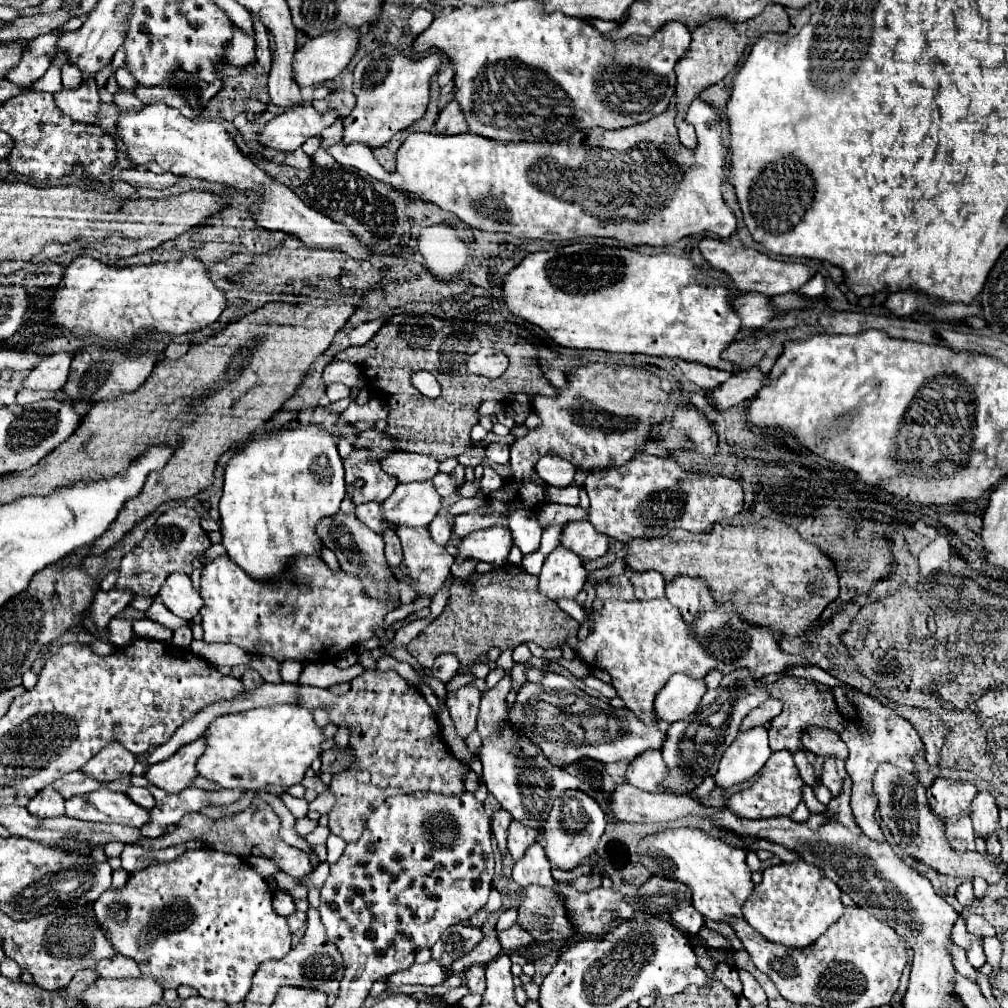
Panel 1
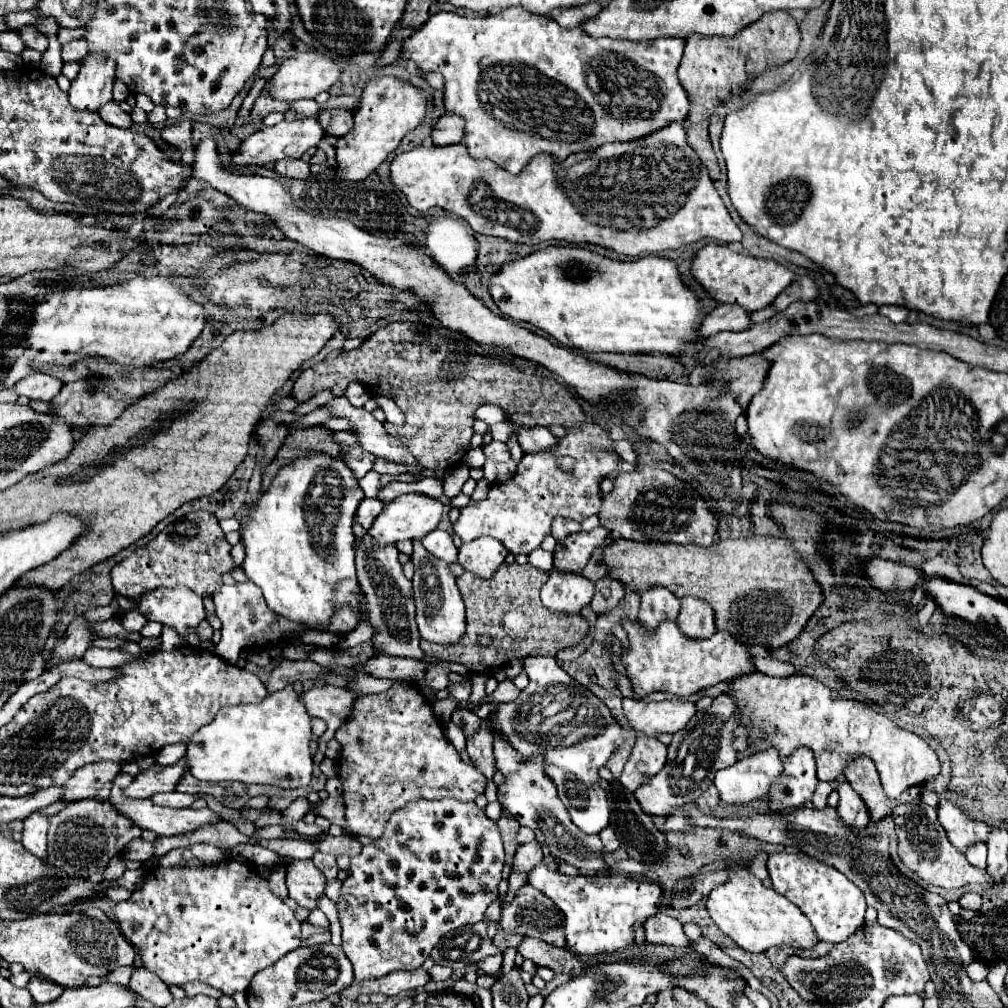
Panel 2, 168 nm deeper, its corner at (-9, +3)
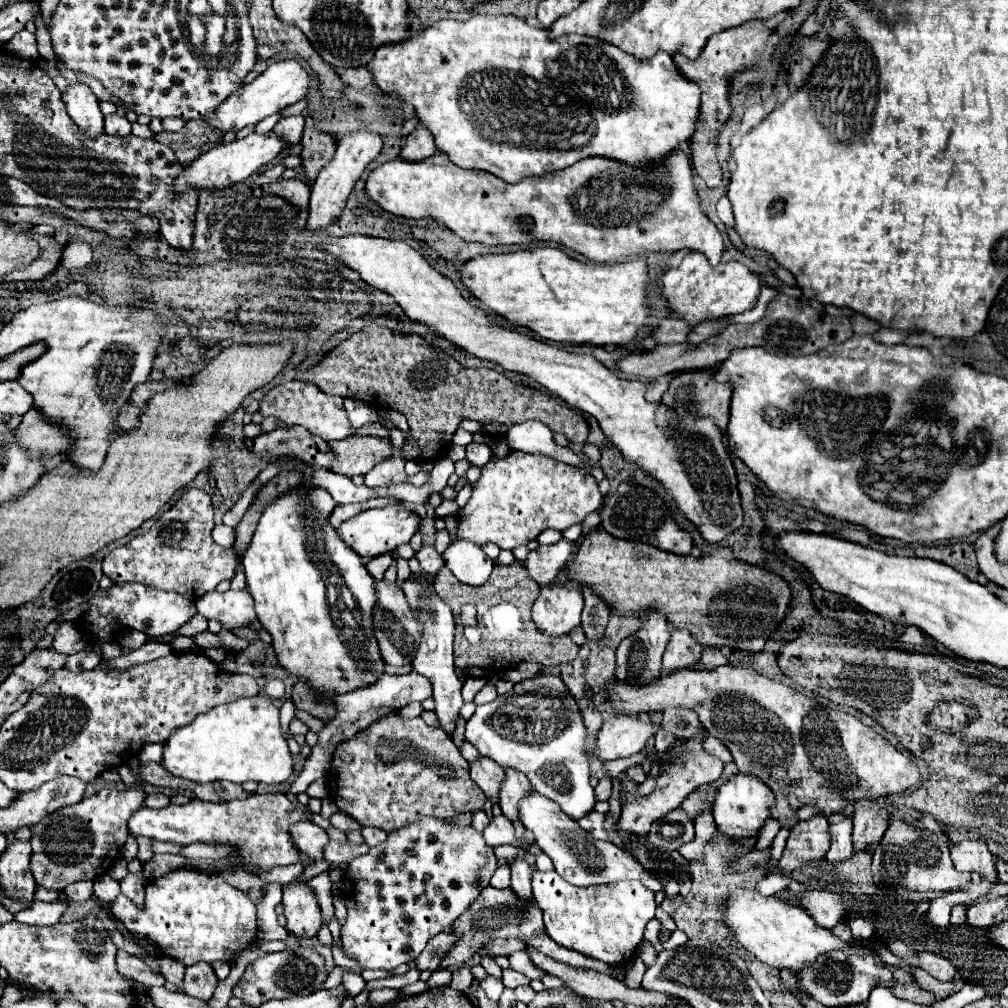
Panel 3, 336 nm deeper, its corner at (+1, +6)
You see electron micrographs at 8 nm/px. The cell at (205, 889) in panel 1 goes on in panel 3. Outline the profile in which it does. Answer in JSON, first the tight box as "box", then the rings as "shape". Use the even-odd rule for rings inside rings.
{"box":[108,869,258,967],"shape":[[[194,869],[170,871],[168,875],[146,883],[144,905],[144,909],[138,909],[126,895],[118,895],[108,909],[134,937],[156,943],[164,955],[186,967],[198,961],[210,965],[214,961],[232,961],[258,939],[254,903],[246,893],[230,887],[218,873]]]}

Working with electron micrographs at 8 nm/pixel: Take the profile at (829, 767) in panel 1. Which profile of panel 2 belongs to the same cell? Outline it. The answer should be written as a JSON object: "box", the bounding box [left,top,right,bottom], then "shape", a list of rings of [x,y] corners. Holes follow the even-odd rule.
{"box":[836,780,870,830],"shape":[[[840,780],[838,794],[840,794],[840,802],[836,808],[842,822],[846,822],[846,826],[854,826],[856,830],[866,828],[870,822],[870,812],[866,810],[866,804],[858,796],[858,792],[850,786],[850,782]]]}

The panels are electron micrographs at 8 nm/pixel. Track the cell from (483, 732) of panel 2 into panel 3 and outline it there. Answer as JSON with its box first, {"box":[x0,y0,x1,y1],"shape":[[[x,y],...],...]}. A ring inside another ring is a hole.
{"box":[470,757,504,803],"shape":[[[480,757],[478,761],[470,763],[470,777],[492,803],[498,803],[500,783],[504,783],[504,769],[498,763],[488,757]]]}

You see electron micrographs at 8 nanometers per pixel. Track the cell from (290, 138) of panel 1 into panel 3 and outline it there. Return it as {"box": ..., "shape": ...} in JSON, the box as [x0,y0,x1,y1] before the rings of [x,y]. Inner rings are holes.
{"box":[174,133,286,195],"shape":[[[250,133],[246,139],[236,139],[232,143],[216,145],[210,151],[202,153],[196,161],[192,161],[182,171],[182,175],[176,177],[176,181],[174,181],[174,193],[182,195],[188,189],[226,189],[226,187],[232,187],[236,183],[242,183],[258,167],[266,165],[276,155],[280,155],[284,151],[284,147],[286,147],[286,143],[280,137],[276,137],[274,133],[266,133],[266,135]]]}

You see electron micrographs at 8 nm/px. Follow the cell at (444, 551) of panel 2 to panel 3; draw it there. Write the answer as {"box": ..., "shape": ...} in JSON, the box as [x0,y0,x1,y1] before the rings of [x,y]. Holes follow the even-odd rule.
{"box":[416,545,444,577],"shape":[[[424,545],[418,553],[416,559],[420,563],[420,569],[426,573],[426,577],[434,577],[442,567],[444,567],[444,559],[442,555],[434,549],[434,545]]]}

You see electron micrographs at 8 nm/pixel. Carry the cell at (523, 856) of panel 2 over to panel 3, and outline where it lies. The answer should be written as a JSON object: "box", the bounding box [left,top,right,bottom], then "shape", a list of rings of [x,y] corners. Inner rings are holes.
{"box":[510,859,532,901],"shape":[[[520,859],[510,861],[510,869],[512,869],[512,885],[510,889],[516,891],[518,899],[524,901],[532,901],[532,867]]]}

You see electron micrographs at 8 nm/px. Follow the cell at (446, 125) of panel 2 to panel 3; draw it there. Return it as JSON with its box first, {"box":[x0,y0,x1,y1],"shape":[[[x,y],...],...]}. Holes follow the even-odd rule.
{"box":[400,127,436,163],"shape":[[[418,127],[406,137],[406,143],[400,151],[400,159],[416,163],[432,157],[434,153],[436,153],[436,143],[432,139],[432,133],[428,133],[426,127]]]}

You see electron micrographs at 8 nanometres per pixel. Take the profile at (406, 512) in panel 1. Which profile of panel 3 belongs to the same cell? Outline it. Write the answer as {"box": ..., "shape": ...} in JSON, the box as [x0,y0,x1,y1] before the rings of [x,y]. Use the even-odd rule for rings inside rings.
{"box":[336,503,420,559],"shape":[[[396,503],[396,505],[382,507],[382,509],[362,511],[360,515],[348,519],[348,523],[342,523],[342,527],[338,527],[336,533],[340,535],[340,539],[344,539],[344,543],[354,553],[358,553],[364,559],[372,559],[384,553],[392,553],[398,545],[408,543],[410,537],[418,531],[418,525],[420,525],[420,515],[412,513],[402,503]]]}

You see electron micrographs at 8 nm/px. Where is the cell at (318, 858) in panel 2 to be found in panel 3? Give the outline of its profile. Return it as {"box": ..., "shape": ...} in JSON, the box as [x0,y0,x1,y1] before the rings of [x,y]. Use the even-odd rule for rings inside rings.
{"box":[308,873,334,925],"shape":[[[320,873],[316,875],[314,879],[308,881],[308,887],[312,887],[316,899],[318,899],[318,905],[320,905],[320,911],[322,911],[322,923],[328,925],[328,921],[334,917],[334,897],[332,897],[332,883],[330,883],[330,877],[328,873]]]}

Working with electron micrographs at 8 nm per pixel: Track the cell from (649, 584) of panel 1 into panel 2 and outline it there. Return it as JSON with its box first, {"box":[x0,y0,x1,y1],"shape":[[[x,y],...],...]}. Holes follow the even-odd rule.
{"box":[638,586,680,628],"shape":[[[650,586],[640,598],[638,618],[646,628],[656,628],[664,618],[676,618],[680,612],[680,600],[664,586]]]}

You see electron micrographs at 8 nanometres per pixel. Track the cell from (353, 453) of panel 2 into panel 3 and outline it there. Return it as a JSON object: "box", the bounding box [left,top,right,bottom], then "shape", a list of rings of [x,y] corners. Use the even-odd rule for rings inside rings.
{"box":[244,427,334,469],"shape":[[[278,427],[272,433],[264,433],[254,439],[244,439],[244,445],[260,457],[292,455],[324,469],[330,469],[334,459],[328,443],[312,435],[304,427],[294,427],[294,429]]]}

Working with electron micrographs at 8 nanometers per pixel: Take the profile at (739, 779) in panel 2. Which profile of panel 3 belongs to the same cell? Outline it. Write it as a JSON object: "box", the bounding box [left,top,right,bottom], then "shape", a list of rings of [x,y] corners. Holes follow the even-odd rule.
{"box":[714,773,776,841],"shape":[[[738,773],[726,785],[718,787],[718,797],[714,801],[714,821],[716,821],[716,827],[726,837],[730,837],[734,841],[758,837],[760,829],[764,827],[764,823],[772,817],[770,807],[774,807],[774,803],[776,801],[774,801],[772,791],[760,779],[756,779],[752,775]]]}

